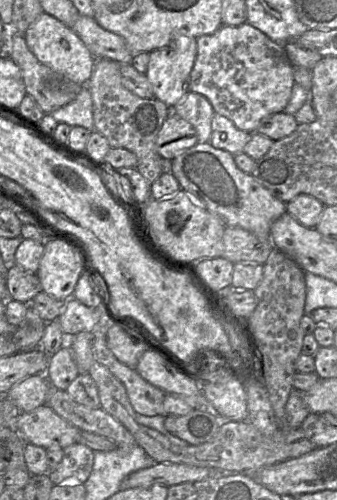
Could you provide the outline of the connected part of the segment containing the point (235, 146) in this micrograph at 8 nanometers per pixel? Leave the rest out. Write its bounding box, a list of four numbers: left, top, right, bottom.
[209,112,252,155]

